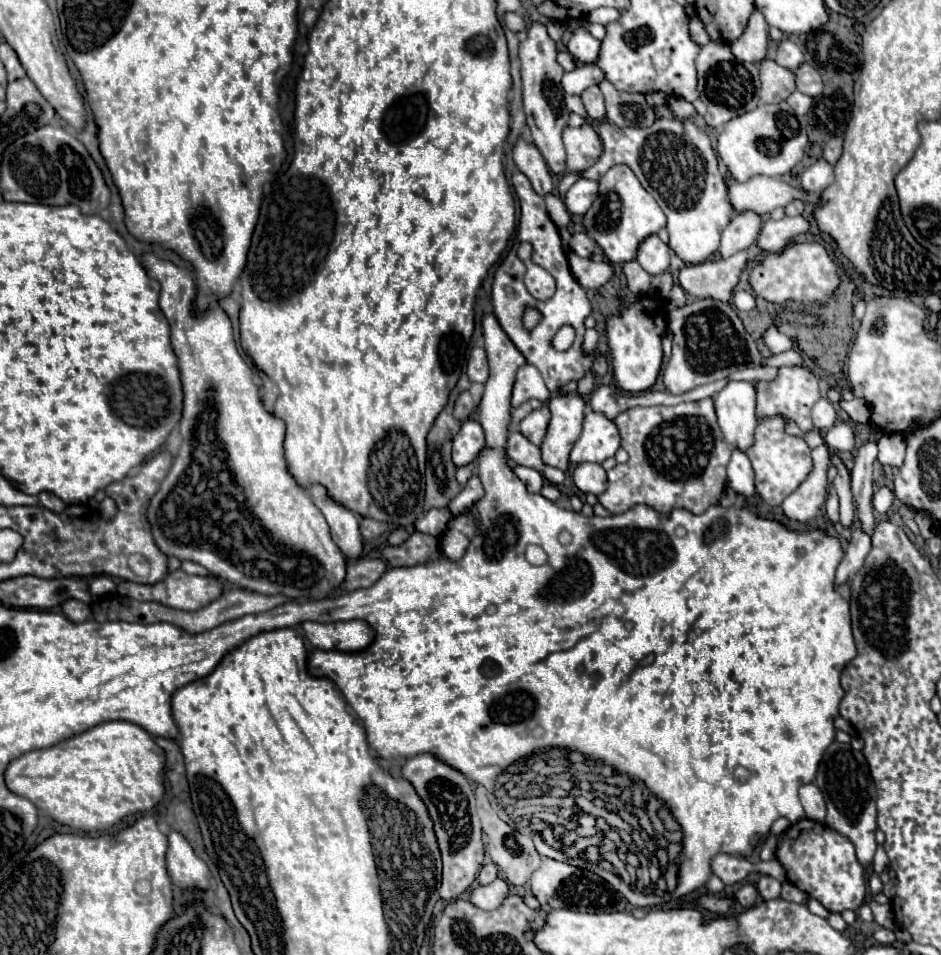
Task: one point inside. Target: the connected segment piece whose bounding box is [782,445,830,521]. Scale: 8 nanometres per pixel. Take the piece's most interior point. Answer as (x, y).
(802, 504)

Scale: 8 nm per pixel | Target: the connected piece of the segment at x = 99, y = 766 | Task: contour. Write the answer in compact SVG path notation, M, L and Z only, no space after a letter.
M106 721L58 745L24 753L6 767L4 779L12 793L26 797L38 809L44 809L54 821L82 831L104 831L132 813L152 809L162 799L162 767L164 751L154 743L150 733L128 721Z

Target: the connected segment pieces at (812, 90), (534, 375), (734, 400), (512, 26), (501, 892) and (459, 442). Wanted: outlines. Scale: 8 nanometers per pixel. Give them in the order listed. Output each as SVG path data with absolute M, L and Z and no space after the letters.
M802 63L794 71L794 75L796 75L796 87L798 87L798 91L802 91L802 93L806 93L810 97L820 95L820 91L822 91L822 77L820 77L820 73L812 65Z
M522 365L516 373L516 383L514 383L514 391L512 391L512 407L522 405L528 399L538 399L542 403L546 403L552 397L552 393L548 391L546 383L542 381L542 375L536 371L536 367L532 365Z
M728 381L726 387L714 395L718 425L724 439L746 451L752 445L756 429L756 389L750 381Z
M504 13L504 23L514 33L522 33L526 29L526 19L520 13Z
M498 877L494 883L490 883L486 887L476 887L470 893L470 901L474 905L478 905L480 909L496 909L496 907L500 907L500 903L504 903L508 893L510 893L508 881Z
M464 421L460 431L454 437L454 447L452 447L452 459L458 467L472 463L480 449L484 447L484 429L480 427L478 421Z

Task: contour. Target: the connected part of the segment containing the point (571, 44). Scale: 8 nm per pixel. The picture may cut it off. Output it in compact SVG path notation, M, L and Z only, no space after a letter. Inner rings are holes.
M576 27L570 41L568 41L568 51L576 59L578 65L588 65L594 63L600 51L600 41L594 39L586 27Z

